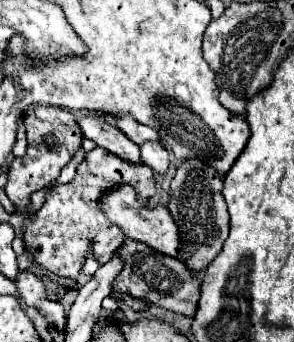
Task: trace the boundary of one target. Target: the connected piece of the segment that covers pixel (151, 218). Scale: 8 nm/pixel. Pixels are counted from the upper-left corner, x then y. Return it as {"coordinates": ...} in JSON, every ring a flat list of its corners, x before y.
{"coordinates":[[118,186,116,190,106,192,104,198,100,200,100,208,104,210,104,214,114,224,118,224,124,230,126,238,144,242,144,244,148,244,150,248,154,248,156,252,160,252,164,256,172,256,172,258,178,258,178,260,188,260,188,250,184,250,184,246,180,242,180,232,178,232,178,226,176,226,176,222,170,214,170,210,164,208,164,206,144,208,138,202,136,192,132,190,132,186]]}

